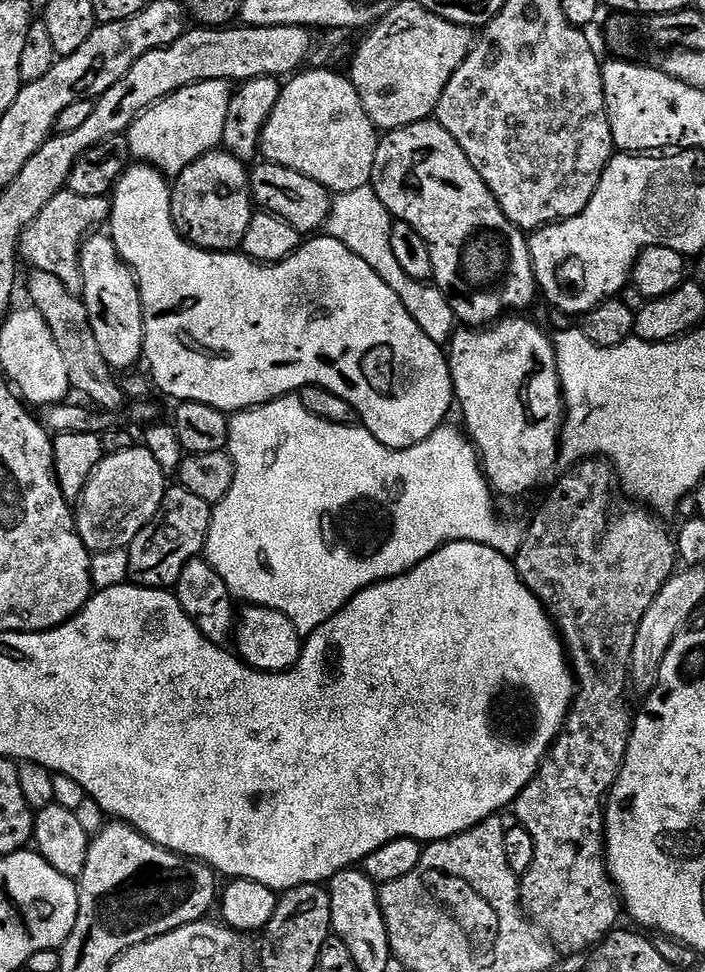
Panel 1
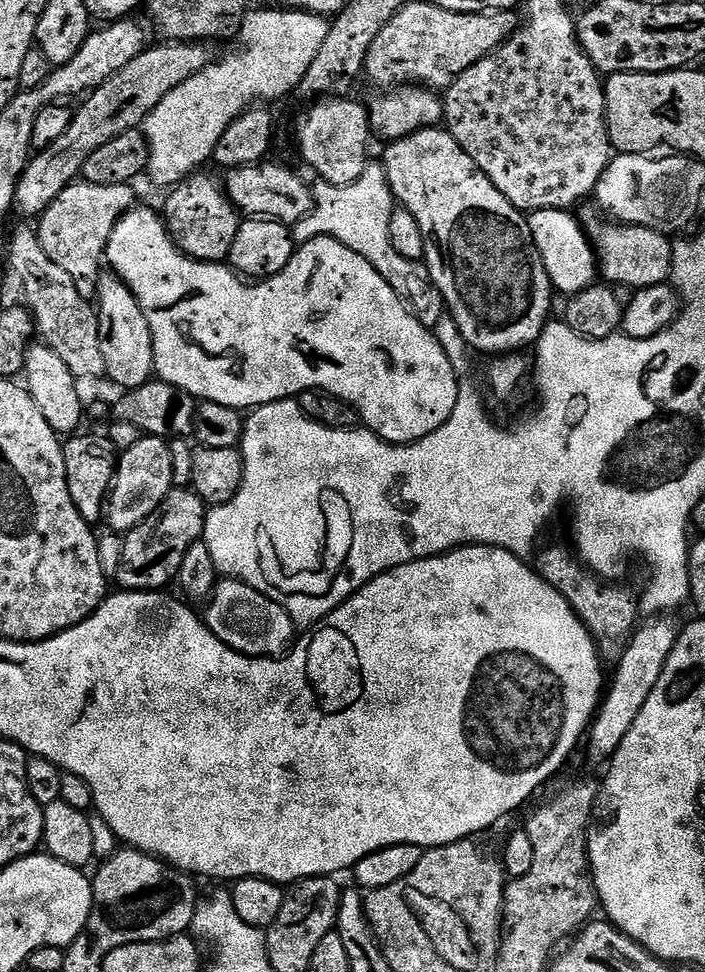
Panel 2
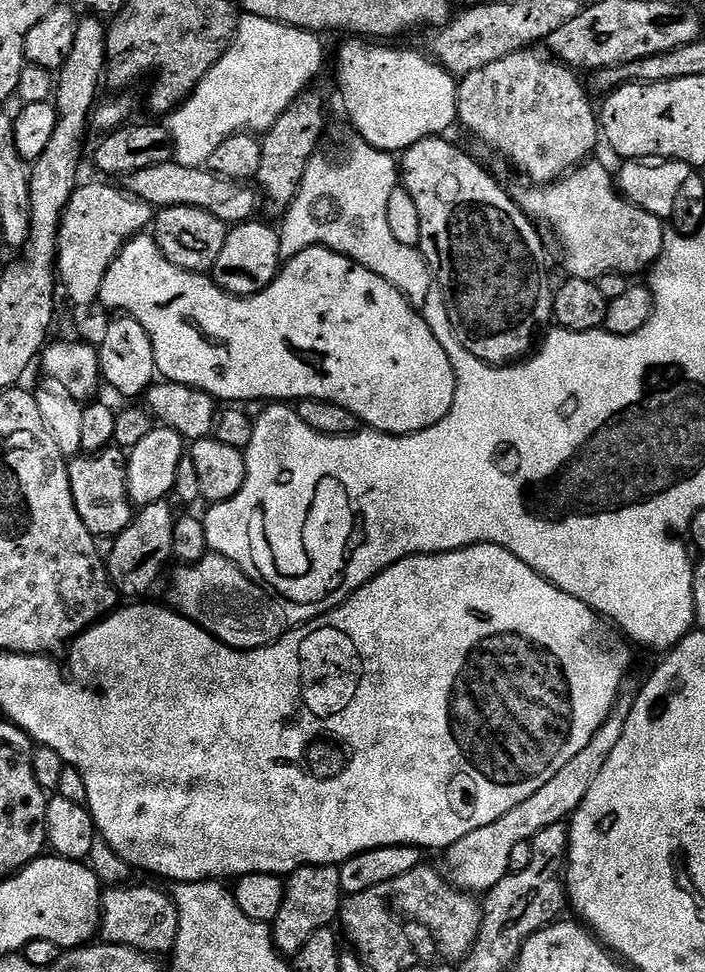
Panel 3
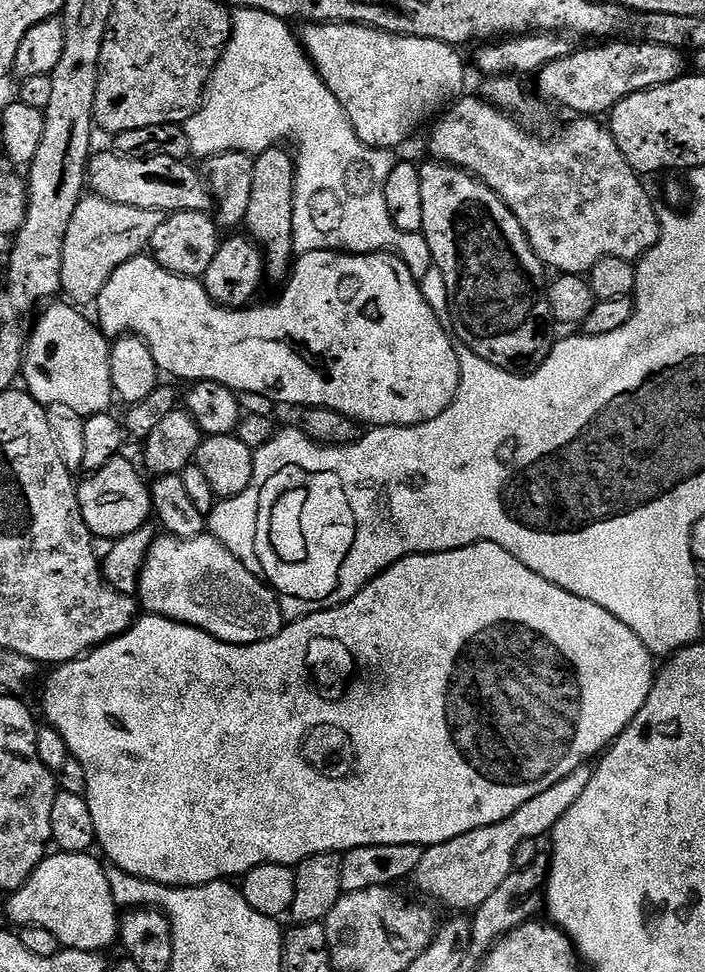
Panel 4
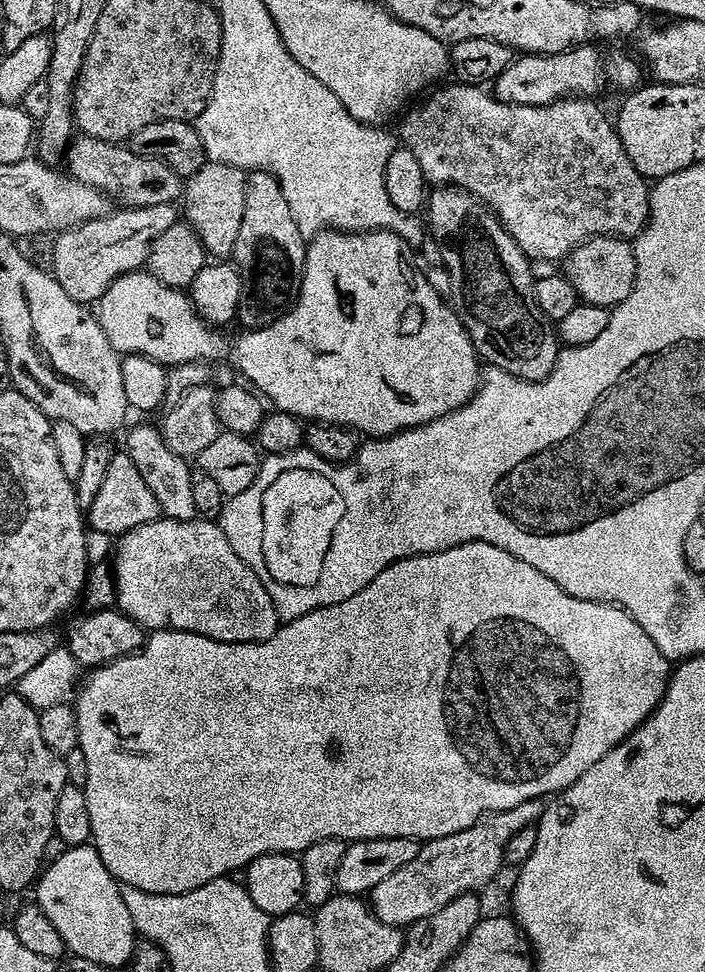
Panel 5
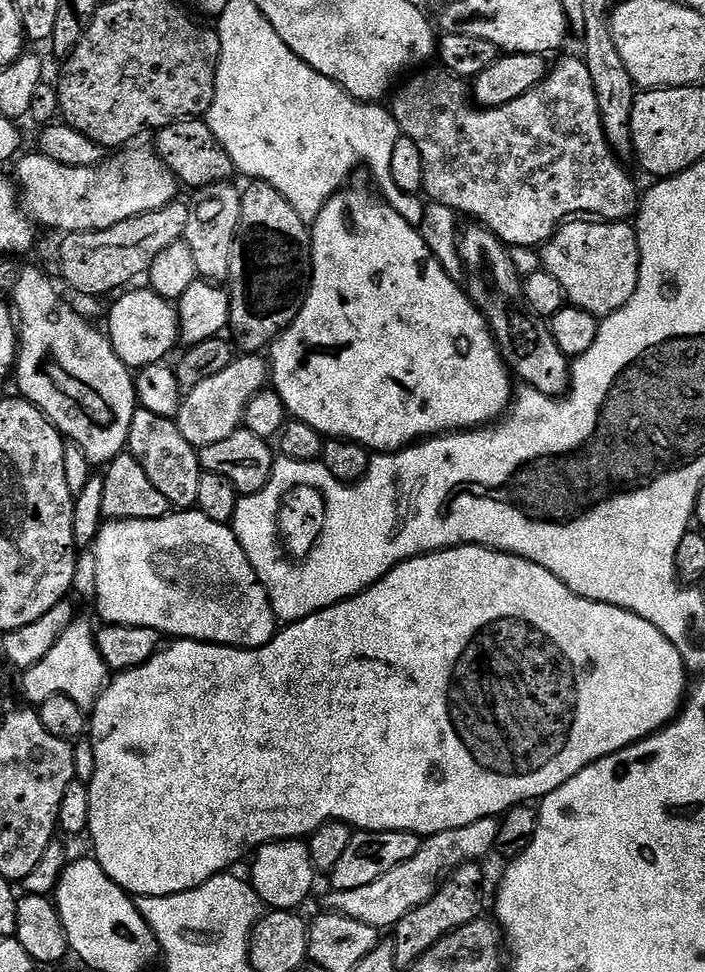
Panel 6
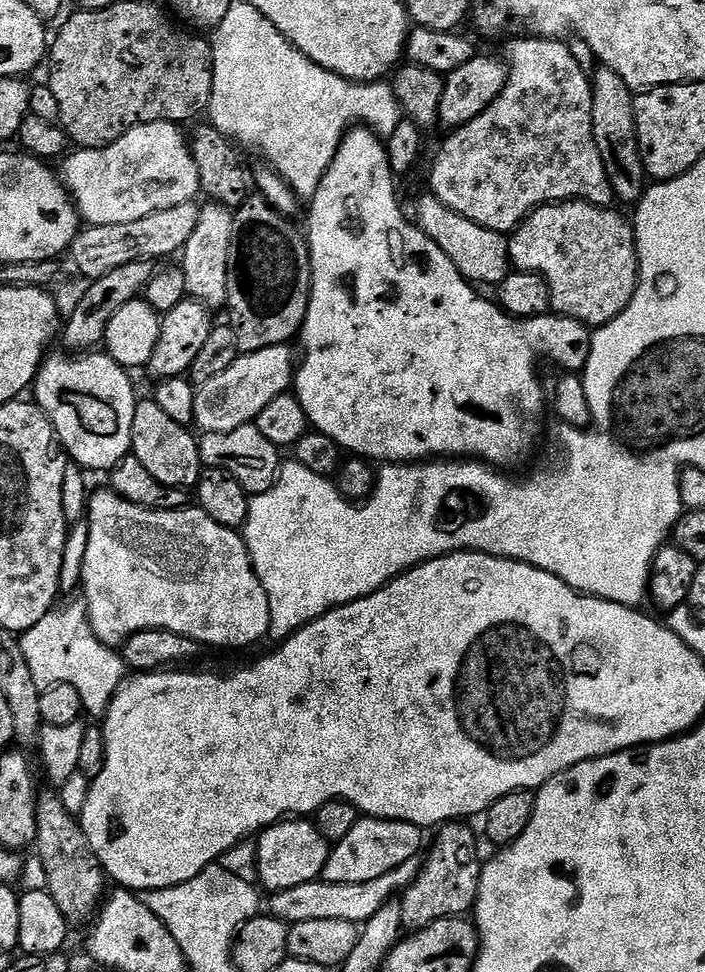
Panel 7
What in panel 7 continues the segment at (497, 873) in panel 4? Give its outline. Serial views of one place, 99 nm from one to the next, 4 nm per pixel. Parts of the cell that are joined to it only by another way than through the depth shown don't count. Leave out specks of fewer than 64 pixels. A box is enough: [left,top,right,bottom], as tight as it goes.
[266,856,421,926]

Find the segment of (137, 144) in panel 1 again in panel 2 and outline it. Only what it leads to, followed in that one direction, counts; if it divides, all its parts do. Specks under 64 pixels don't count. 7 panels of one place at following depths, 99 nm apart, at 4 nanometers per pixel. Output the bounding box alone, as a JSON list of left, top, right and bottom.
[142,11,329,189]

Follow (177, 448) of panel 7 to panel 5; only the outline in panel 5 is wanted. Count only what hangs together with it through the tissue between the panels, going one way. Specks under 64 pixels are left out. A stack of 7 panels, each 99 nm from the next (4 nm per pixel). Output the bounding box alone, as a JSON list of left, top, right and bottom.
[126,424,198,522]

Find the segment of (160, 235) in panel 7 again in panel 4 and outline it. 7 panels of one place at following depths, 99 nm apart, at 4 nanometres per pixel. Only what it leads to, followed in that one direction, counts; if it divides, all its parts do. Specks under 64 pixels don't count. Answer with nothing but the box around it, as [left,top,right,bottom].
[61,194,164,305]

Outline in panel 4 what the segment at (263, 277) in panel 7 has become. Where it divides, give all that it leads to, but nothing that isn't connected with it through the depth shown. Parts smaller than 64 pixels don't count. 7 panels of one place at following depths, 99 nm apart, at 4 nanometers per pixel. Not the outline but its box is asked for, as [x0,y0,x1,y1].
[244,146,296,281]

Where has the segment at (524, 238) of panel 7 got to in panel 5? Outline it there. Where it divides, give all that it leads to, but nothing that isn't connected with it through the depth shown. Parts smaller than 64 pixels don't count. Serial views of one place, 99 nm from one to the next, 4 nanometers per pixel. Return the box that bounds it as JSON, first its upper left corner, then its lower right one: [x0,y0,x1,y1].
[567,236,636,310]

